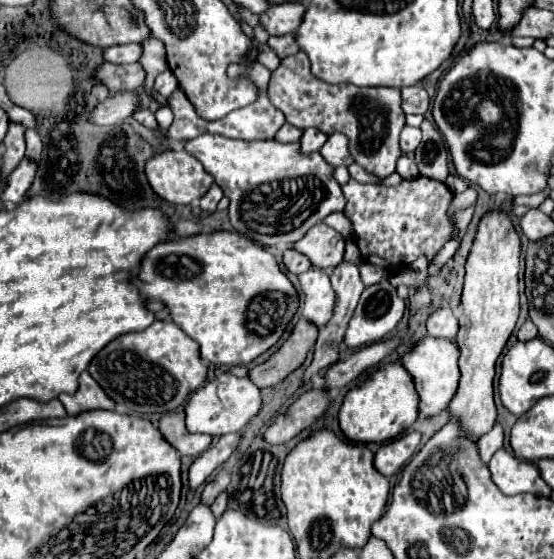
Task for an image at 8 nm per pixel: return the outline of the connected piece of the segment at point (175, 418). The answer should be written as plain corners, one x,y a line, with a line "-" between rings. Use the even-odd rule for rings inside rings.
183,411
161,415
159,431
161,431
163,439
179,451
179,455
197,457
203,451
207,451
207,447
211,445
211,435
189,433
185,429
185,413

